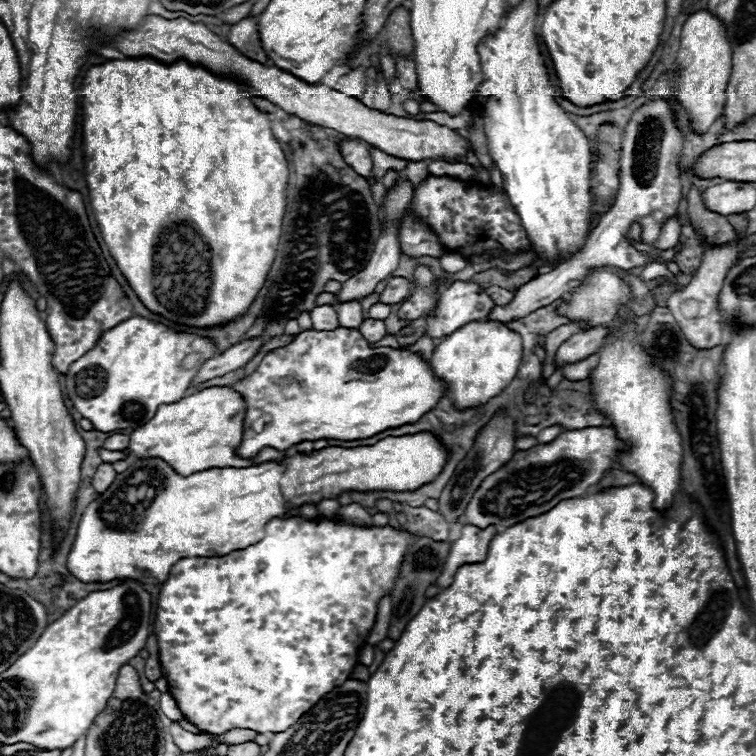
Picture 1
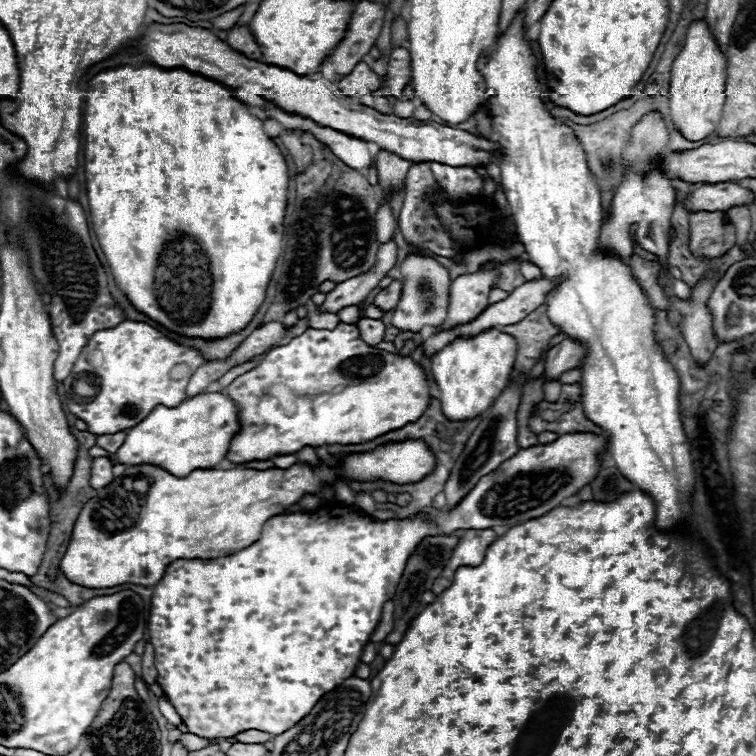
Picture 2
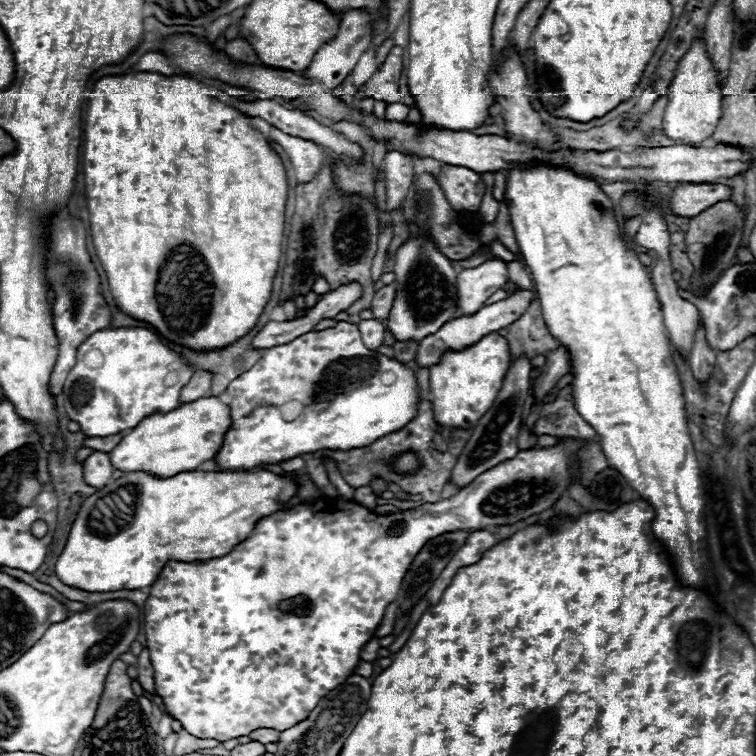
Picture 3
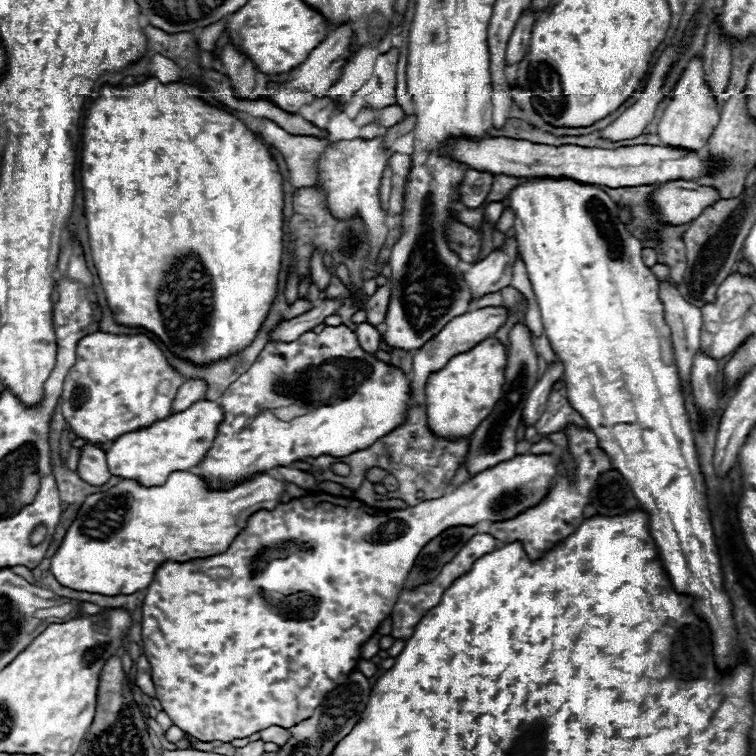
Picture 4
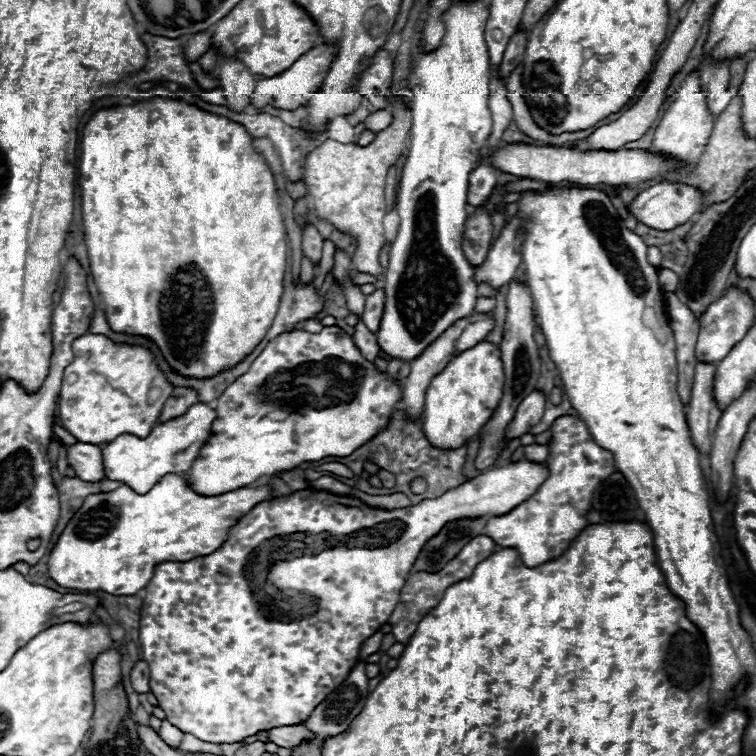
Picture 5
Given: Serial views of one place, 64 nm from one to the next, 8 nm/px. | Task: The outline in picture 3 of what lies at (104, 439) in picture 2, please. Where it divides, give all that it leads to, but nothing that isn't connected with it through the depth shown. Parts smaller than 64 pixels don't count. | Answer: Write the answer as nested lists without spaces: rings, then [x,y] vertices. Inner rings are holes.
[[[116,434],[116,436],[108,436],[106,440],[104,438],[86,438],[82,444],[86,448],[94,448],[94,450],[100,450],[100,452],[110,452],[120,440],[122,440],[122,434]]]

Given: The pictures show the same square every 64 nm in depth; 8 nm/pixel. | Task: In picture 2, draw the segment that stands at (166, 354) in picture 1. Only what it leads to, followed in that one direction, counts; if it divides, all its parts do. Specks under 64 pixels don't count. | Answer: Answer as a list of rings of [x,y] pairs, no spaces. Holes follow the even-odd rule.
[[[122,322],[116,328],[98,330],[82,348],[70,376],[64,380],[64,396],[68,410],[86,422],[90,434],[116,434],[134,428],[158,404],[178,406],[186,394],[190,374],[174,378],[174,366],[184,364],[190,374],[204,364],[194,350],[168,340],[162,332],[146,322]],[[94,354],[94,356],[92,356]],[[92,358],[94,360],[92,360]]]

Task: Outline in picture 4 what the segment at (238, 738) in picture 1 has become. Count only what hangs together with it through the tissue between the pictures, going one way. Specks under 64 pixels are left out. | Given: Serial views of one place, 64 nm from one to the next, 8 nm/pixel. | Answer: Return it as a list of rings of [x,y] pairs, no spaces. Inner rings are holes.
[[[270,726],[266,730],[260,732],[264,742],[274,742],[278,746],[284,746],[290,740],[290,730],[288,728],[280,728],[280,726]]]

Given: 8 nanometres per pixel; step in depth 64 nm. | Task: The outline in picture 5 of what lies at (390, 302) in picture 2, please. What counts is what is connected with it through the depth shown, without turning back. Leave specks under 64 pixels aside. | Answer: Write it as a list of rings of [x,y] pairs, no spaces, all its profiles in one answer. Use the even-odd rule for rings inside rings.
[[[380,288],[380,290],[366,296],[366,306],[364,306],[362,320],[364,320],[364,324],[370,332],[378,332],[382,312],[384,312],[384,290]]]

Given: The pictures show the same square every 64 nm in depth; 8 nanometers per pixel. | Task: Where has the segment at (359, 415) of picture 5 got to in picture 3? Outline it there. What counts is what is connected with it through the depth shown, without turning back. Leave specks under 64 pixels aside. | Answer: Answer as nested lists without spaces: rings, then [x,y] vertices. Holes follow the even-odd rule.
[[[338,322],[334,328],[320,332],[312,330],[288,344],[266,348],[262,358],[248,372],[230,382],[220,394],[220,402],[230,408],[232,424],[224,434],[222,448],[214,456],[214,466],[218,466],[218,472],[252,472],[258,466],[280,464],[318,450],[362,448],[382,438],[382,434],[390,434],[390,430],[400,430],[416,414],[418,382],[408,366],[386,358],[376,350],[368,350],[354,324]],[[288,402],[298,402],[302,406],[302,414],[292,422],[286,422],[278,408]]]

